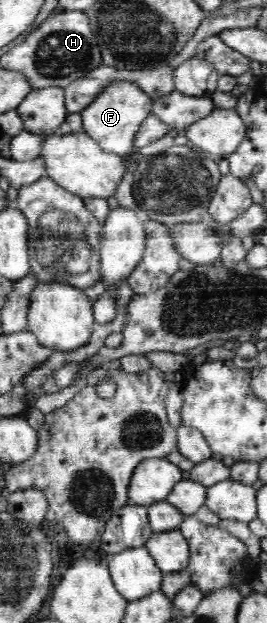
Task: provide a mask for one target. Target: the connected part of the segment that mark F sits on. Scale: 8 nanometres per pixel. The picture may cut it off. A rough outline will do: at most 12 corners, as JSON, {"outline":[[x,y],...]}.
{"outline":[[133,82],[107,84],[83,130],[105,152],[136,155],[153,100]]}

